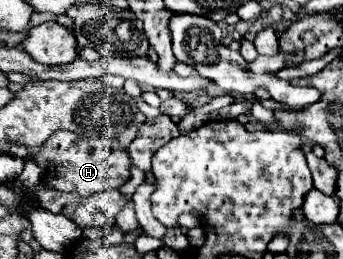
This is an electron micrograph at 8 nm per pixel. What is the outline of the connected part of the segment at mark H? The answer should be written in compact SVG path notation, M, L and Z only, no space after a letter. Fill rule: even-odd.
M56 131L50 139L44 141L44 147L40 147L40 153L34 157L40 171L40 181L58 191L66 193L78 193L82 197L90 197L94 193L100 193L104 189L118 189L126 181L130 181L130 155L128 147L120 147L116 139L110 139L112 151L104 151L102 137L90 137L88 141L82 139L82 135L74 131Z

